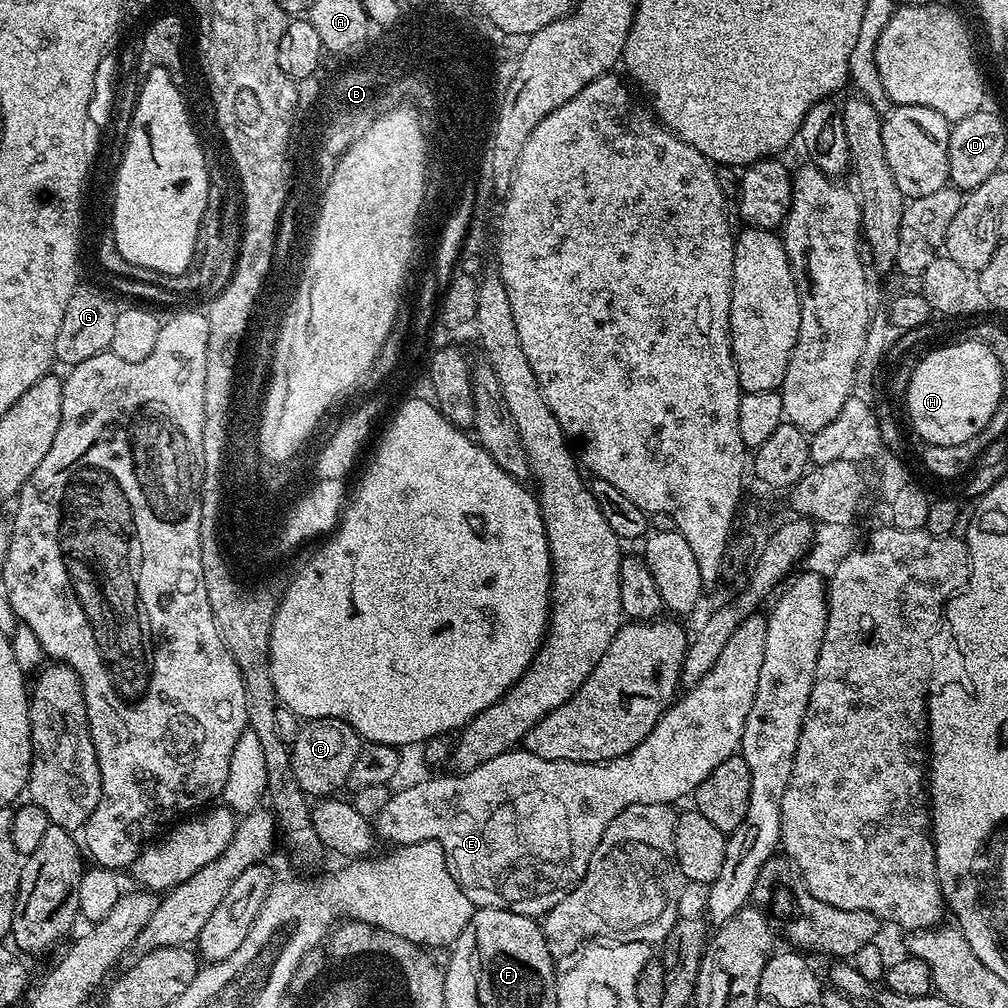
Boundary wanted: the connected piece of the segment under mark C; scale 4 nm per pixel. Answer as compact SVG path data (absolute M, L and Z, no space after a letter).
M318 718L301 723L298 738L290 745L294 778L300 780L309 797L328 798L339 793L336 791L349 783L361 743L360 736L345 720Z

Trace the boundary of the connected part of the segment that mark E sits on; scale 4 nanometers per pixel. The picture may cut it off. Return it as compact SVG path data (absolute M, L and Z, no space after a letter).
M767 615L747 616L734 634L730 634L730 642L718 654L718 662L685 691L688 692L685 696L683 693L665 710L654 731L625 756L603 764L587 764L547 760L523 750L504 752L469 772L436 776L433 780L420 780L401 792L393 791L386 806L375 816L377 837L381 841L389 840L392 846L440 844L444 863L454 882L458 882L460 892L466 894L469 905L543 917L578 887L606 826L614 822L619 812L635 804L675 805L683 796L691 797L697 786L706 782L714 766L739 753L742 730L750 706L754 706L758 674L762 674L762 662L766 658L767 629Z

